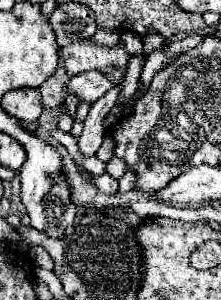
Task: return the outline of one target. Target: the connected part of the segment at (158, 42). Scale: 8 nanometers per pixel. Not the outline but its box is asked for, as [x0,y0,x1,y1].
[142,30,166,54]

